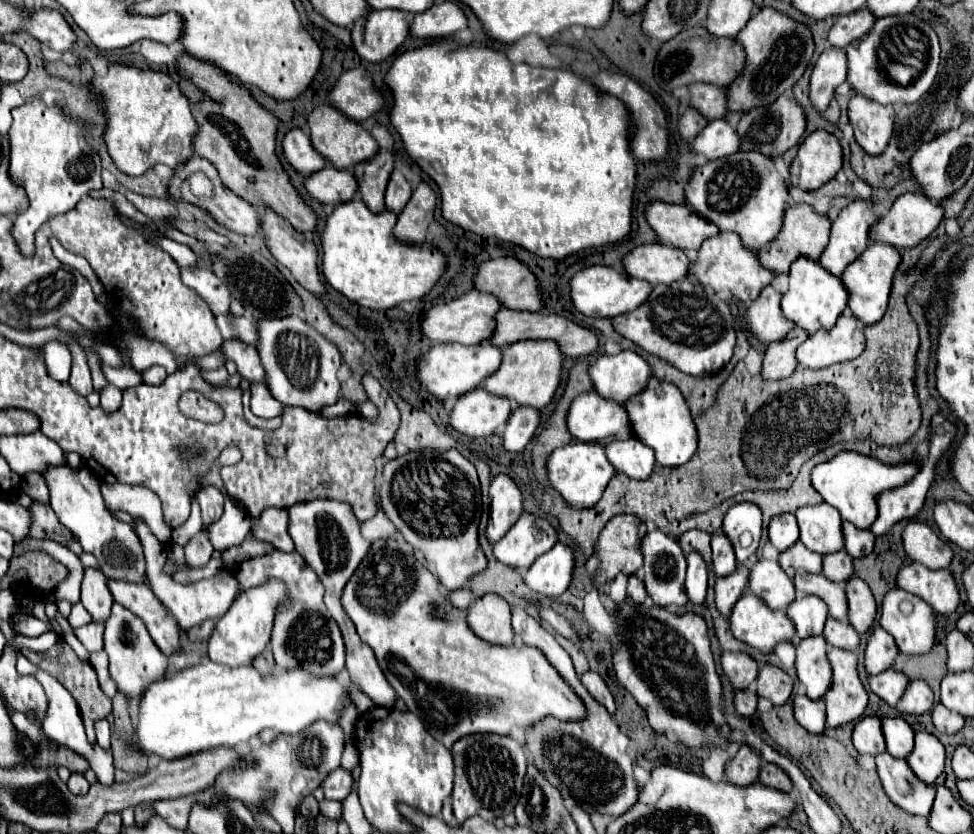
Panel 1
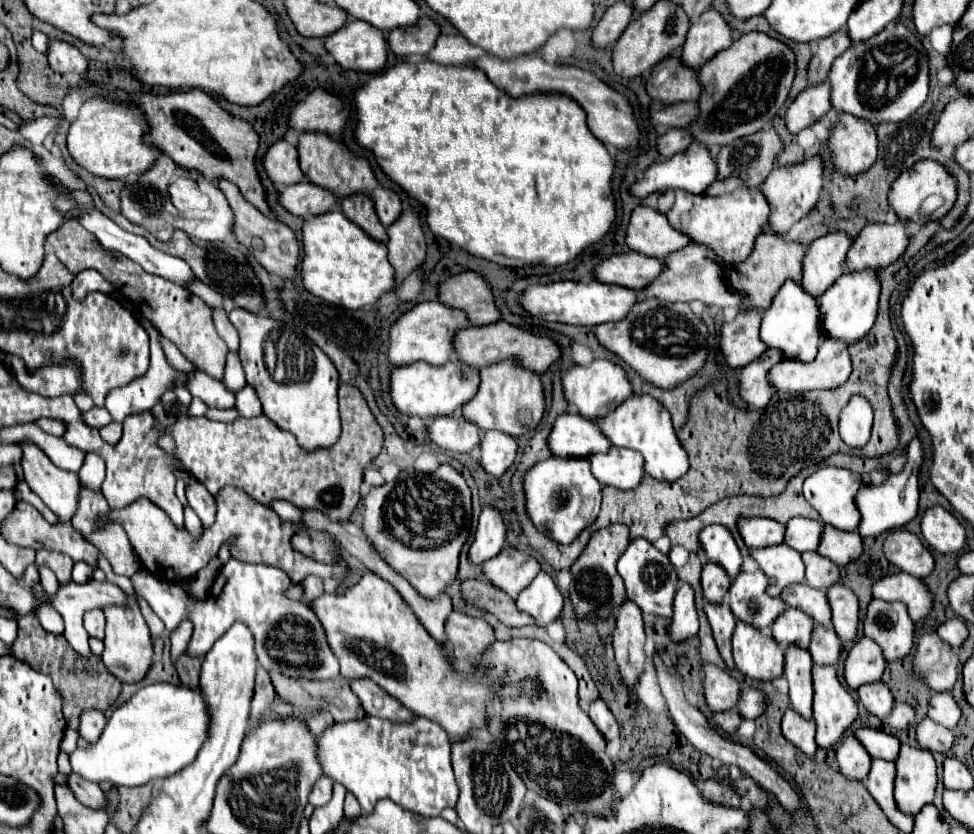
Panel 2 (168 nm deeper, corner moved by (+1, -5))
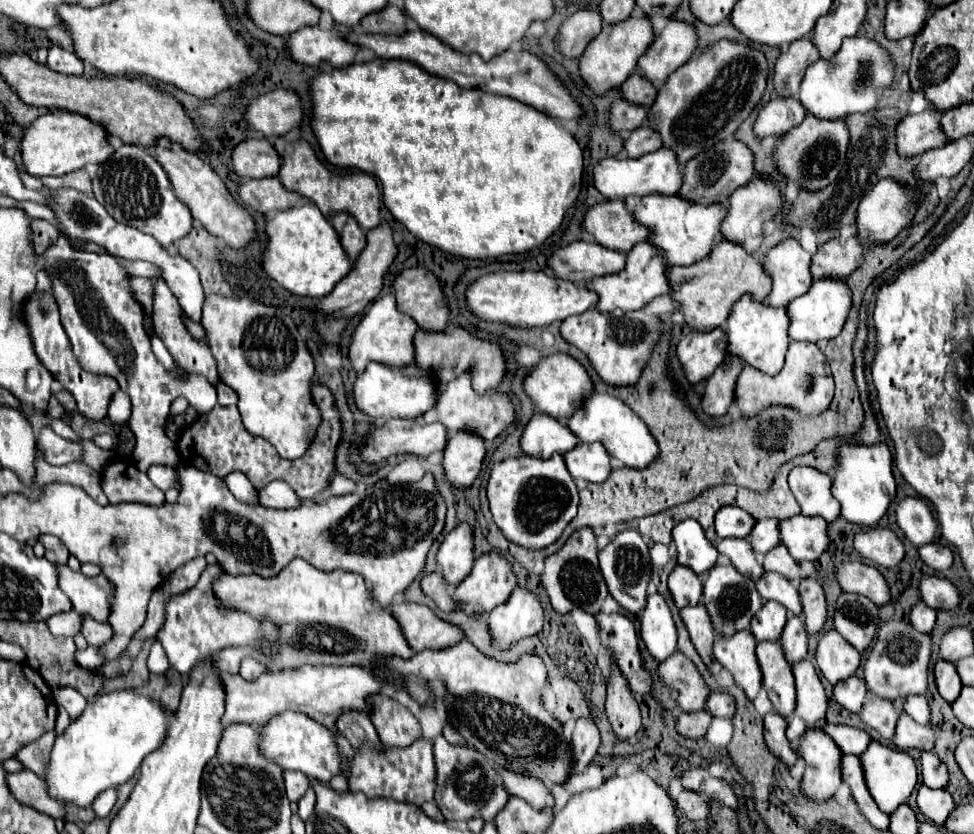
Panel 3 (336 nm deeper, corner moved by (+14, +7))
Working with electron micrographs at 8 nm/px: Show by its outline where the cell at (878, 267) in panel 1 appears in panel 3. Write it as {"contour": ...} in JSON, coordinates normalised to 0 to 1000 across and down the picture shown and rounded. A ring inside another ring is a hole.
{"contour":[[[837,336],[824,355],[818,355],[818,360],[812,360],[808,367],[810,405],[814,410],[835,410],[835,412],[853,408],[863,398],[872,369],[874,369],[874,355],[866,336]]]}

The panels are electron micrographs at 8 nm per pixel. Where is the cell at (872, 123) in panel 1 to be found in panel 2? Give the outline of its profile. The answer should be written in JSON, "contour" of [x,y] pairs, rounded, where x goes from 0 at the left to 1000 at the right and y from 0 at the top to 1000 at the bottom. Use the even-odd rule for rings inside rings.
{"contour":[[[864,137],[860,151],[850,165],[856,182],[856,199],[867,209],[883,209],[899,192],[901,163],[899,151],[875,137]]]}

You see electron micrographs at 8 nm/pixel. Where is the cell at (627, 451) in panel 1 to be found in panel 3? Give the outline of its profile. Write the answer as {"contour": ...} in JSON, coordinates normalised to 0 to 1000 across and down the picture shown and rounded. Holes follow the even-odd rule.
{"contour":[[[592,532],[586,542],[578,544],[580,549],[580,559],[584,561],[584,568],[592,576],[592,573],[599,573],[603,578],[621,578],[625,566],[627,566],[627,552],[625,552],[625,544],[621,542],[621,537],[617,537],[617,532]]]}

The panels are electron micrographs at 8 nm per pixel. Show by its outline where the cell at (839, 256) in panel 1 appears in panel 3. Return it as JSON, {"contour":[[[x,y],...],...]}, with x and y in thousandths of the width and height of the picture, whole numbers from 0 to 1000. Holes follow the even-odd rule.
{"contour":[[[814,285],[792,297],[783,312],[783,324],[792,333],[792,350],[783,362],[792,369],[804,369],[814,357],[826,353],[835,338],[831,331],[831,312],[833,305]]]}

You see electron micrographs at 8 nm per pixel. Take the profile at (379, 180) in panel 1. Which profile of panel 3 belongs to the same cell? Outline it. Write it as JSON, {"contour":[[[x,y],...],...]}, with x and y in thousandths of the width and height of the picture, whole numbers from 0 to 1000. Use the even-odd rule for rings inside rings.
{"contour":[[[344,257],[340,261],[340,269],[350,288],[350,295],[354,300],[356,309],[360,314],[364,314],[367,307],[371,305],[371,300],[375,297],[375,278],[369,273],[364,261],[358,257]]]}

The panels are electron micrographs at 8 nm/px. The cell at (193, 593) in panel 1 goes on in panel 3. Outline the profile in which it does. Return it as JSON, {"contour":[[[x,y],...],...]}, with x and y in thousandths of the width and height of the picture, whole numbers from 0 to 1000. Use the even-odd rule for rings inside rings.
{"contour":[[[159,770],[155,775],[155,784],[151,789],[151,801],[153,801],[155,808],[169,808],[174,803],[174,794],[171,794],[169,779],[165,777],[163,770]]]}

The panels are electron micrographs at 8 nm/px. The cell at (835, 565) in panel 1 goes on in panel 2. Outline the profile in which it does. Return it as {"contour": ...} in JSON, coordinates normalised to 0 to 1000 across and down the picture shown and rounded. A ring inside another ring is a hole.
{"contour":[[[825,662],[823,671],[828,676],[828,695],[834,705],[852,705],[862,695],[862,681],[842,667],[840,662]]]}

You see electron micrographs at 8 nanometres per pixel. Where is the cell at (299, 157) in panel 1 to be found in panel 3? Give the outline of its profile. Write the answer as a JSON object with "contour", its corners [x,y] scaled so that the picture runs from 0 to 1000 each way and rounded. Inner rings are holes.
{"contour":[[[254,165],[239,177],[239,206],[245,213],[276,213],[286,206],[286,187],[272,165]]]}

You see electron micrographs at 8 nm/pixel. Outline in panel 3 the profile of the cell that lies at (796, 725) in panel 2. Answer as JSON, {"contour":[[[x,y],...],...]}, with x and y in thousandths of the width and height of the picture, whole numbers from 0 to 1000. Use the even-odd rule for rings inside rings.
{"contour":[[[790,854],[785,859],[785,875],[783,875],[783,885],[785,892],[790,897],[790,902],[808,918],[808,923],[814,921],[814,916],[818,914],[818,904],[812,897],[812,890],[806,882],[806,868],[808,863],[802,863],[802,859],[798,859],[796,854]]]}

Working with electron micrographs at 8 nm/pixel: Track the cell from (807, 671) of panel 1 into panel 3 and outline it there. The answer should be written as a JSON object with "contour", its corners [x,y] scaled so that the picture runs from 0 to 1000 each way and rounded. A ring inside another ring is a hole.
{"contour":[[[777,772],[775,779],[779,801],[781,801],[781,820],[790,832],[794,844],[794,854],[802,859],[814,856],[816,849],[816,820],[812,799],[806,796],[806,787],[802,782],[802,772]]]}

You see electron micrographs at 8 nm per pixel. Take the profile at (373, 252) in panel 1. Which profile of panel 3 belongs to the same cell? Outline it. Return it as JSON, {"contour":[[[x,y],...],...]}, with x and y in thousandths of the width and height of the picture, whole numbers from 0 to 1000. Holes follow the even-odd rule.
{"contour":[[[319,242],[284,254],[274,266],[272,281],[274,293],[268,302],[268,321],[278,336],[303,355],[332,357],[342,348],[342,341],[360,324],[360,314],[354,312],[346,278],[342,278],[340,266]]]}

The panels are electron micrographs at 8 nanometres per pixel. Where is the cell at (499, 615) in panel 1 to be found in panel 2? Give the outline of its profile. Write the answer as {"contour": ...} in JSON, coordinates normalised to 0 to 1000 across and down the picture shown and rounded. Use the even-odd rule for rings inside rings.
{"contour":[[[474,734],[462,736],[458,743],[458,760],[466,777],[466,796],[476,808],[485,805],[485,794],[491,794],[509,767],[507,753],[497,741],[485,741]]]}

